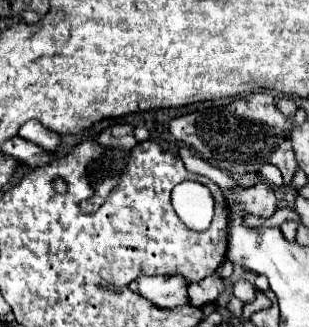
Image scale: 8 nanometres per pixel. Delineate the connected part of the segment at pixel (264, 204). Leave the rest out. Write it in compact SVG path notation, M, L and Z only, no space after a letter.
M257 183L247 189L239 189L235 193L235 201L251 215L257 217L271 217L277 209L277 199L273 189L267 183Z

